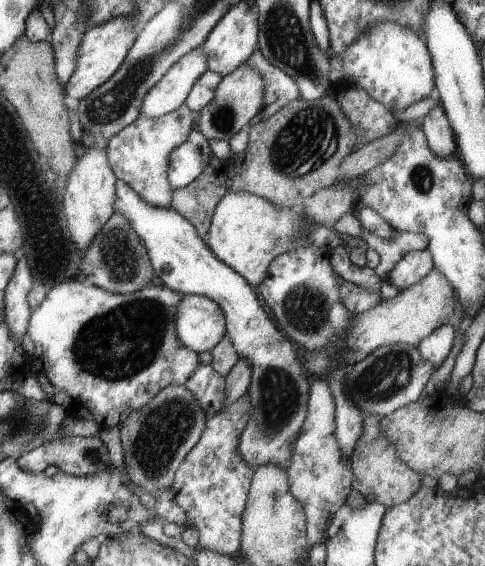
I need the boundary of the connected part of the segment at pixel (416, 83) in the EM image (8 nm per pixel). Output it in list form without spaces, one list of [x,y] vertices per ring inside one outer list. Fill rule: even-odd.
[[[380,21],[368,30],[364,29],[358,35],[358,39],[344,49],[344,53],[340,53],[340,55],[332,53],[329,59],[332,86],[340,84],[358,85],[375,101],[380,101],[386,105],[386,108],[395,109],[397,116],[404,112],[404,109],[410,107],[412,103],[429,97],[435,87],[434,67],[424,39],[413,33],[408,27],[400,27],[394,21]]]

